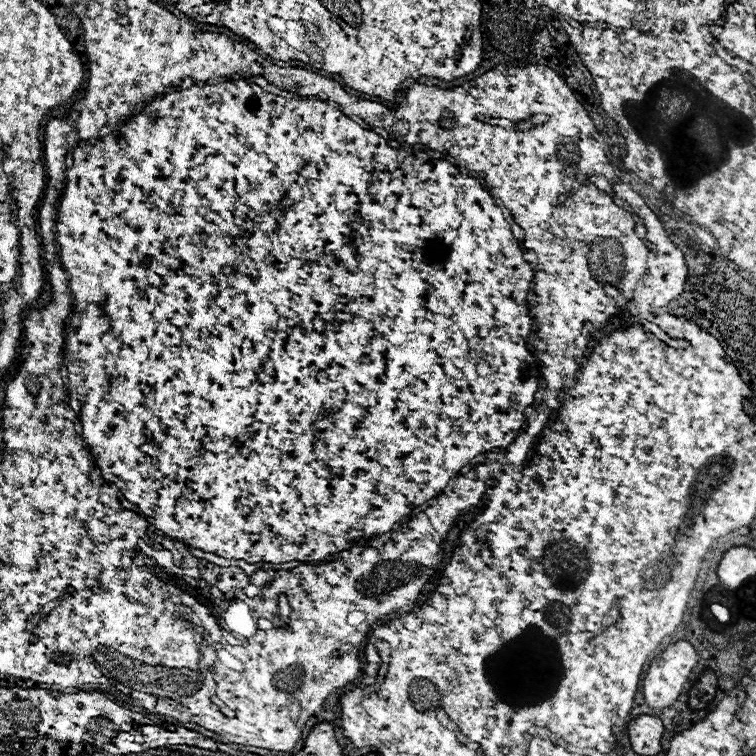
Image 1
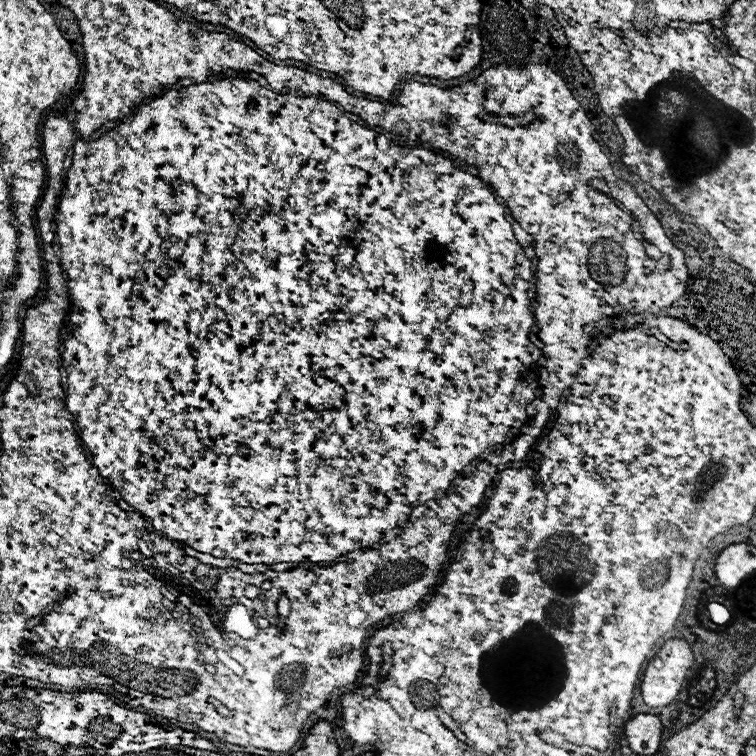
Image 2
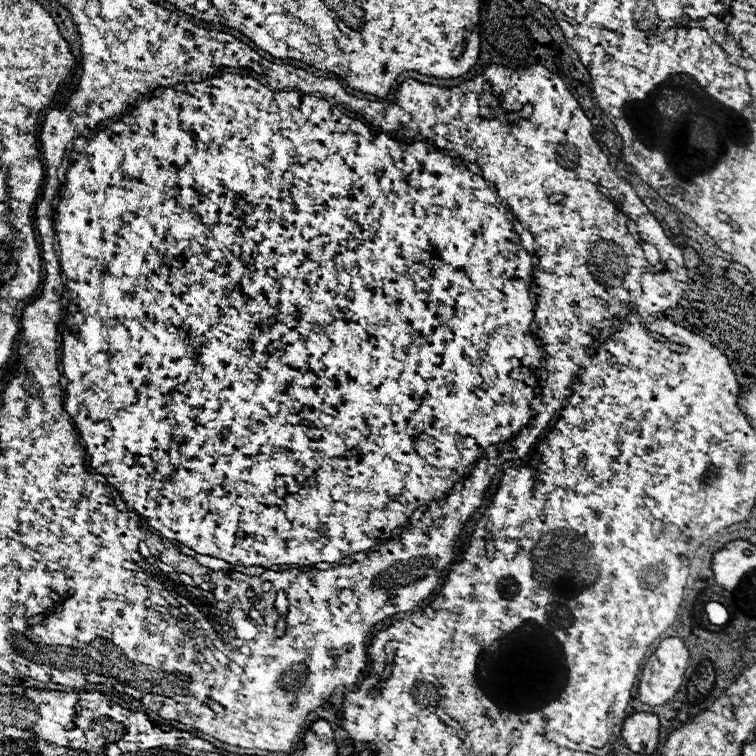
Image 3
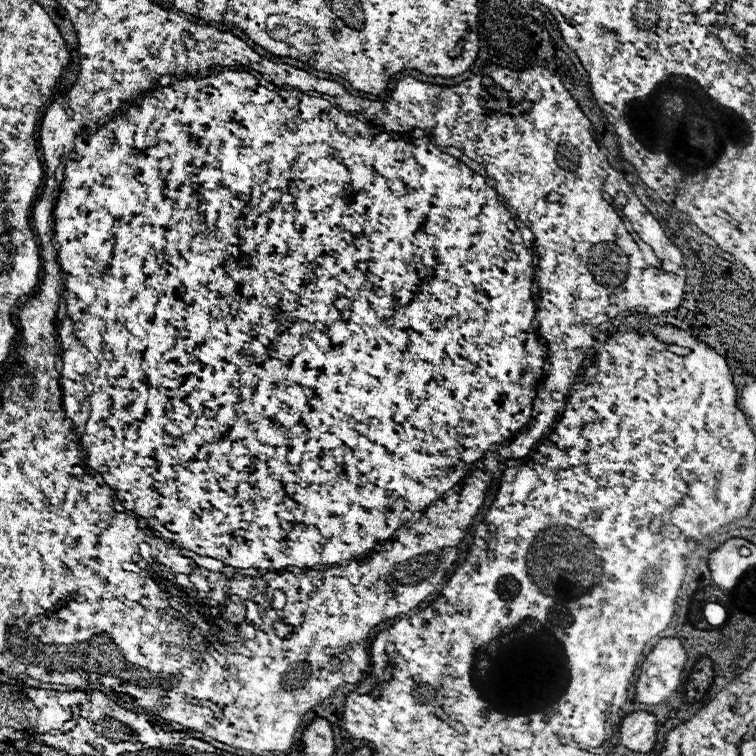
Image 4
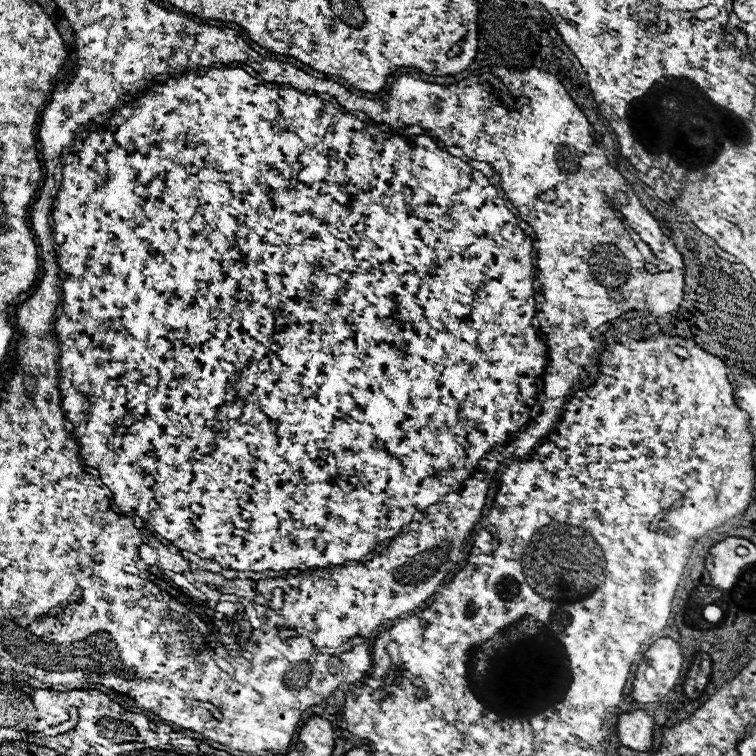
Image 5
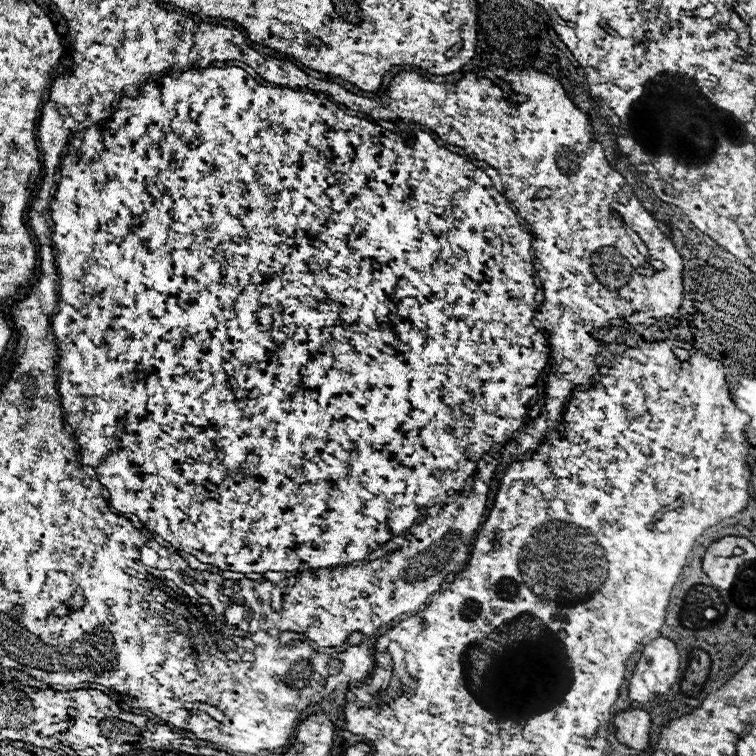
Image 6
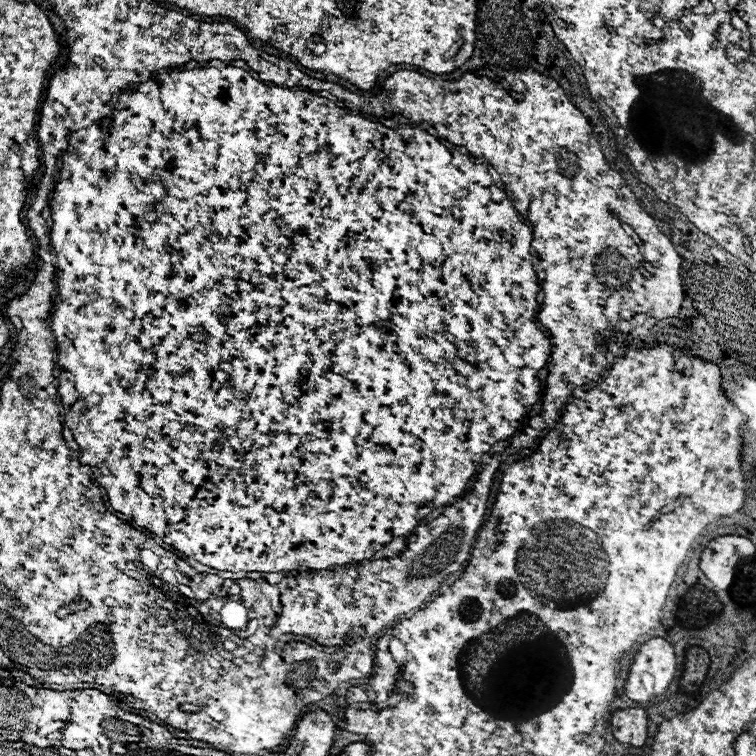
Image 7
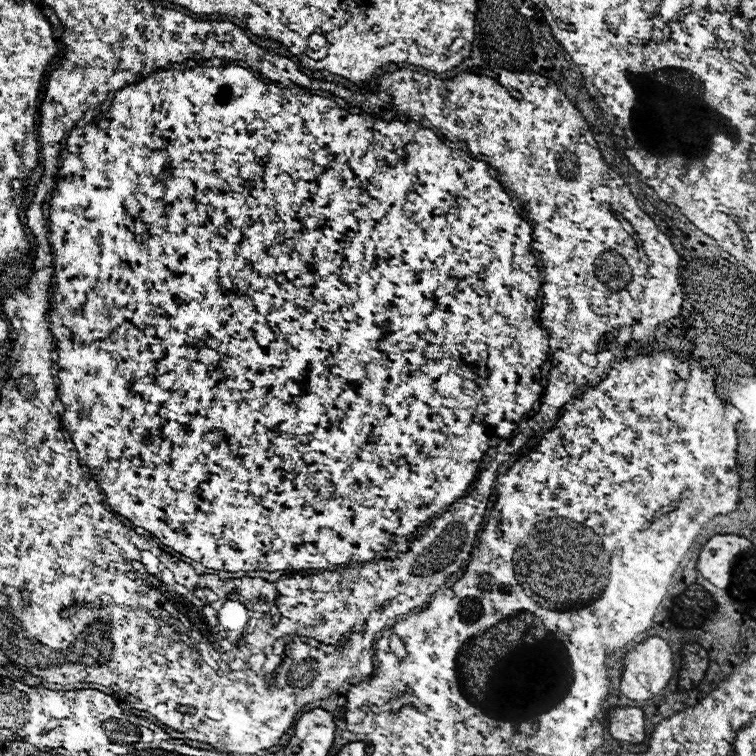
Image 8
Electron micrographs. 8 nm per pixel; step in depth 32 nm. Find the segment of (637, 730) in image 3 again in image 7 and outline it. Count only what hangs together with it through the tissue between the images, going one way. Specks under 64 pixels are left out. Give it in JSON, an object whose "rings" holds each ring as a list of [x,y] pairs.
{"rings":[[[624,708],[614,710],[610,718],[612,736],[630,746],[644,746],[648,738],[648,716],[642,708]]]}

